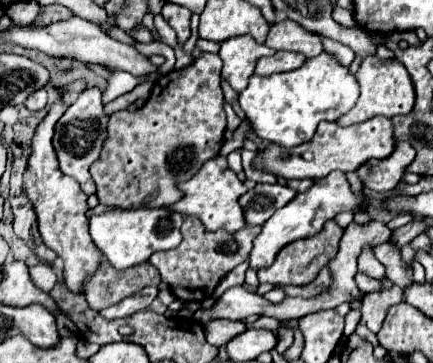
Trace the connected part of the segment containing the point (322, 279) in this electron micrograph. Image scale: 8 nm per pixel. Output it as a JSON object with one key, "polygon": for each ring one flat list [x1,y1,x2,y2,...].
{"polygon":[[326,266,326,268,322,268,322,270,320,270,320,274,316,276,316,280,314,280,314,282,310,282,308,286,286,286,284,290,286,290,286,294,288,294,288,296,314,298,314,296,322,294,322,292,324,292,332,282,334,282,334,278,332,278,332,274,330,274,330,268]]}

